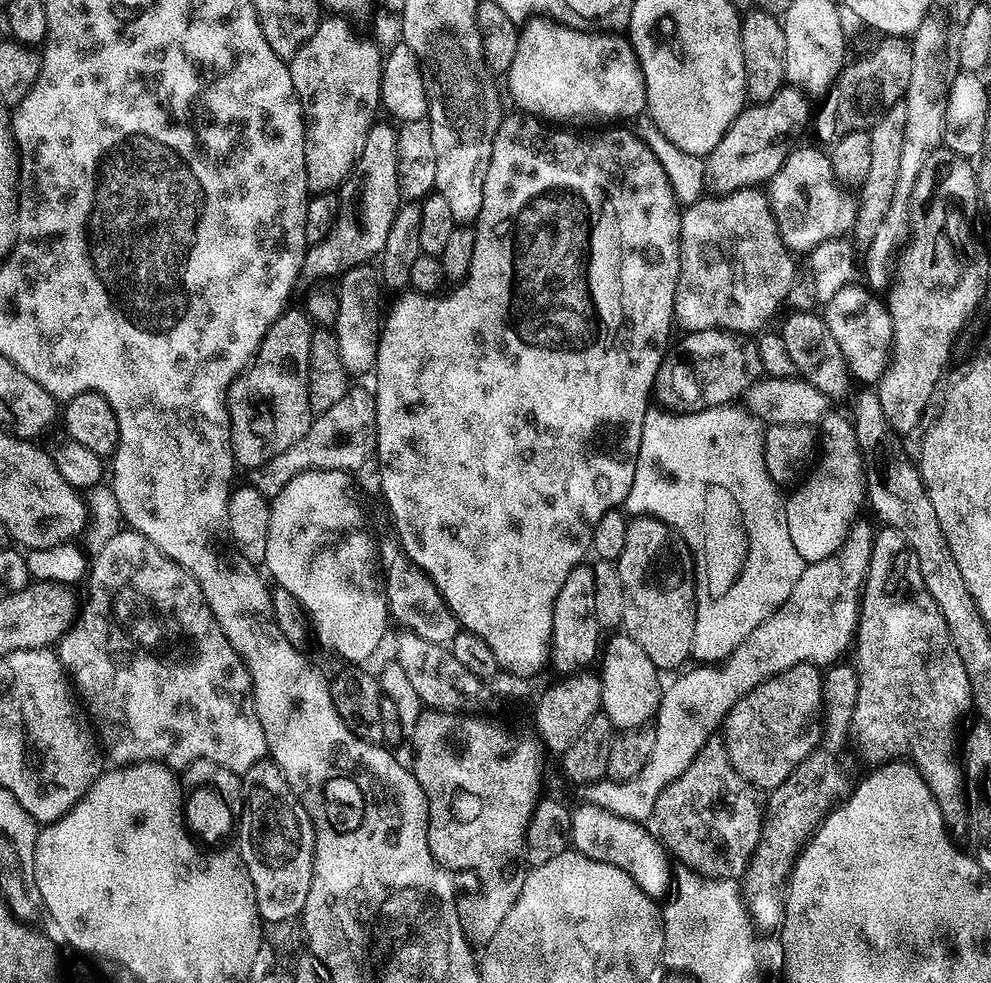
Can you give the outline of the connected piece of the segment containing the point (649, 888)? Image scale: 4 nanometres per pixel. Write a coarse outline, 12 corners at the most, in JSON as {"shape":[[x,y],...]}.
{"shape":[[587,802],[570,844],[626,870],[648,896],[669,895],[669,853],[643,823]]}

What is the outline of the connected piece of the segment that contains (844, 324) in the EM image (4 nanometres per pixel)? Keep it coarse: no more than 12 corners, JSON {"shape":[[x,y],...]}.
{"shape":[[853,282],[822,315],[851,375],[879,382],[890,368],[887,307]]}

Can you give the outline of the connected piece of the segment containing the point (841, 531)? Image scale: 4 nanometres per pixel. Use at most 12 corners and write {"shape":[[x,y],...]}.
{"shape":[[864,459],[785,499],[804,563],[830,558],[865,507]]}

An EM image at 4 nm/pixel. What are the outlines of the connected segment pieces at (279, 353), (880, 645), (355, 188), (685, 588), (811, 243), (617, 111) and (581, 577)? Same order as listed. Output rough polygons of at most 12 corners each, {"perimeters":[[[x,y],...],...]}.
{"perimeters":[[[289,307],[228,387],[232,459],[290,450],[314,419],[314,325]],[[896,528],[874,538],[852,715],[961,819],[952,730],[972,701]],[[373,123],[309,281],[375,261],[400,208],[398,131]],[[636,518],[615,565],[623,635],[653,669],[692,656],[696,574],[668,525]],[[793,147],[768,184],[796,254],[851,233],[857,197],[823,147]],[[555,22],[520,32],[519,111],[608,126],[645,111],[623,35]],[[585,562],[554,598],[550,664],[576,674],[595,661],[602,625]]]}

